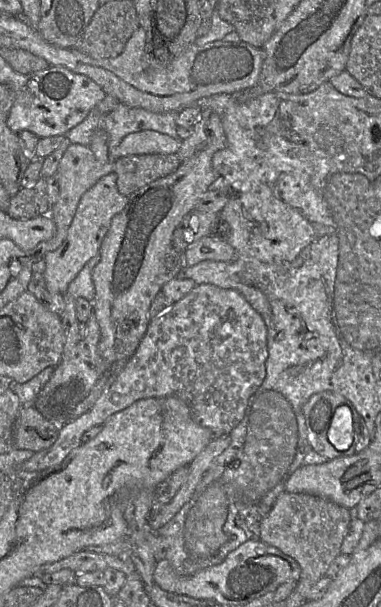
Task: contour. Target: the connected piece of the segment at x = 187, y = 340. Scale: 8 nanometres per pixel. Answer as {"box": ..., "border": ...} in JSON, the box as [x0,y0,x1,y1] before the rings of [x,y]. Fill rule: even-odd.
{"box":[20,284,267,472],"border":[[[212,284],[197,285],[163,314],[151,318],[135,353],[94,406],[78,418],[62,425],[56,442],[51,447],[34,453],[21,464],[20,470],[41,472],[60,464],[72,450],[82,444],[82,436],[88,429],[102,425],[111,415],[147,398],[177,396],[189,404],[193,419],[199,425],[210,429],[215,437],[227,436],[242,421],[250,397],[263,383],[267,373],[267,358],[266,324],[244,296],[236,290],[223,289]]]}

